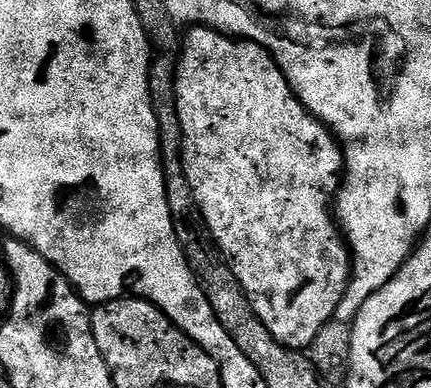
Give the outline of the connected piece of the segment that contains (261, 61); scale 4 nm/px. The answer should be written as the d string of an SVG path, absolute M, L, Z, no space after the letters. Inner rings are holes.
M203 25L188 28L181 37L175 85L177 115L180 117L183 132L184 173L189 187L192 188L196 207L203 216L203 224L207 226L207 232L223 260L233 271L237 283L243 289L243 294L247 296L247 302L251 304L252 311L257 315L257 319L261 319L261 323L265 323L265 327L269 327L273 339L291 349L306 350L313 343L313 339L317 339L317 331L321 331L325 323L333 320L333 314L337 311L347 290L347 284L351 281L353 260L351 250L347 248L346 240L333 212L335 195L339 192L341 178L345 172L340 142L335 134L327 126L322 125L297 99L281 67L277 67L277 63L271 58L271 52L252 41L228 37L225 33L218 33L216 29L207 29Z

